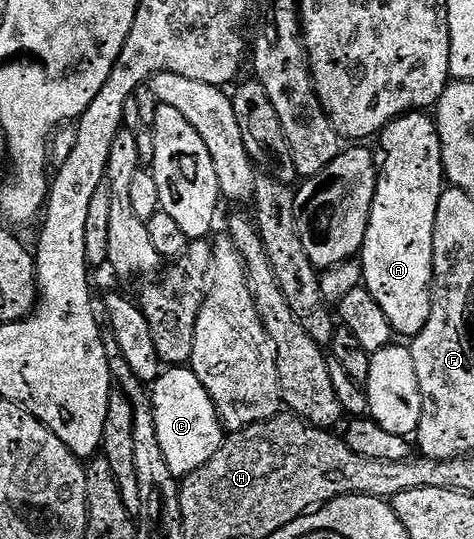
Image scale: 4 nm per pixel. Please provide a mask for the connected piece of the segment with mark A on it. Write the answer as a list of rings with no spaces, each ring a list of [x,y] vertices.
[[[411,111],[380,132],[375,201],[359,256],[365,290],[379,301],[394,332],[406,337],[418,335],[431,317],[435,209],[439,209],[439,197],[447,183],[437,124],[427,116]]]

